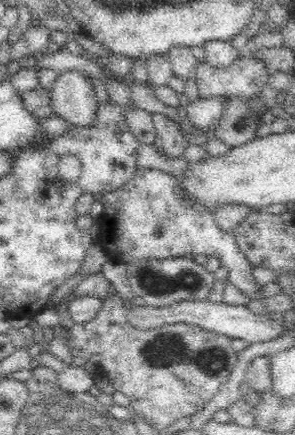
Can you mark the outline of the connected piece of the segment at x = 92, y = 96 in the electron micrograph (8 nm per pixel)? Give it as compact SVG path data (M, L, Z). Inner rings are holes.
M80 71L58 74L49 90L52 110L77 127L94 126L101 107L94 87L94 81Z

